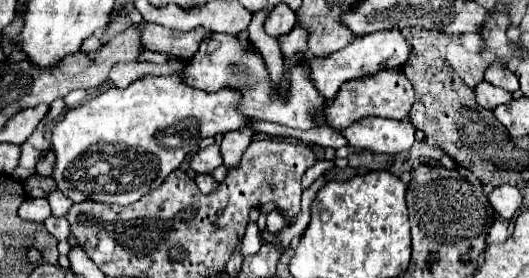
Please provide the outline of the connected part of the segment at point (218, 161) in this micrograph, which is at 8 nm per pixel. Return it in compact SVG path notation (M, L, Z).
M212 144L204 150L200 150L192 162L190 162L192 170L194 172L200 172L200 174L210 174L214 168L222 166L222 154L220 154L220 146L218 144Z

